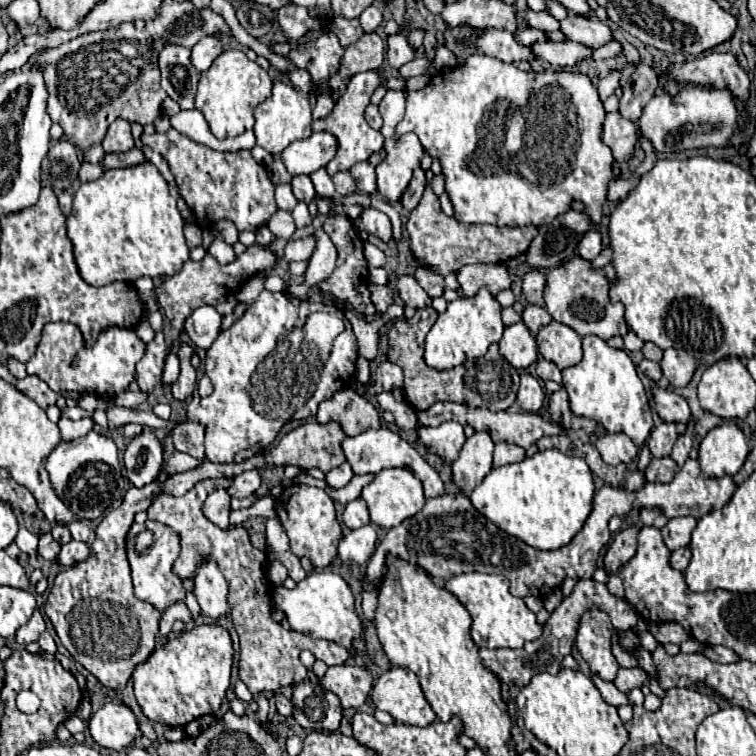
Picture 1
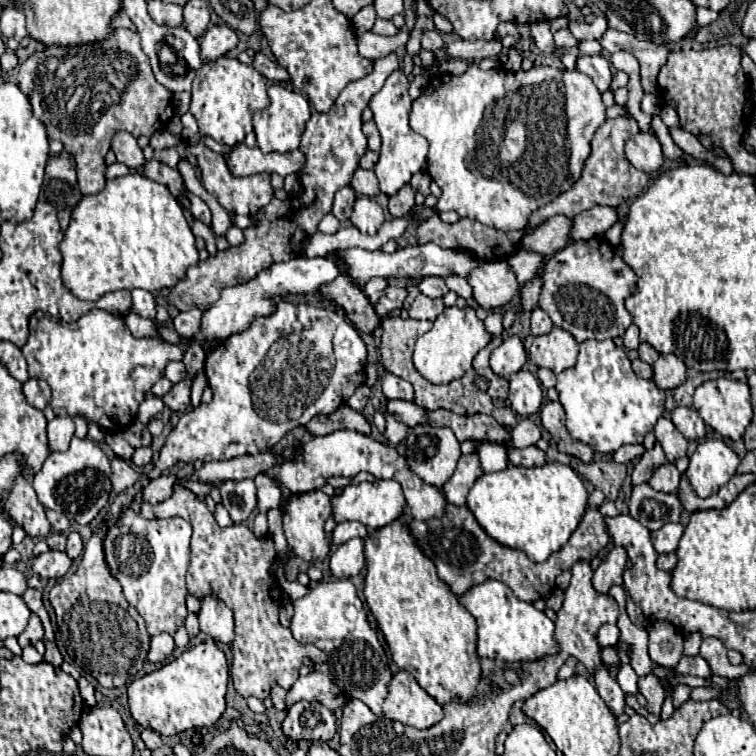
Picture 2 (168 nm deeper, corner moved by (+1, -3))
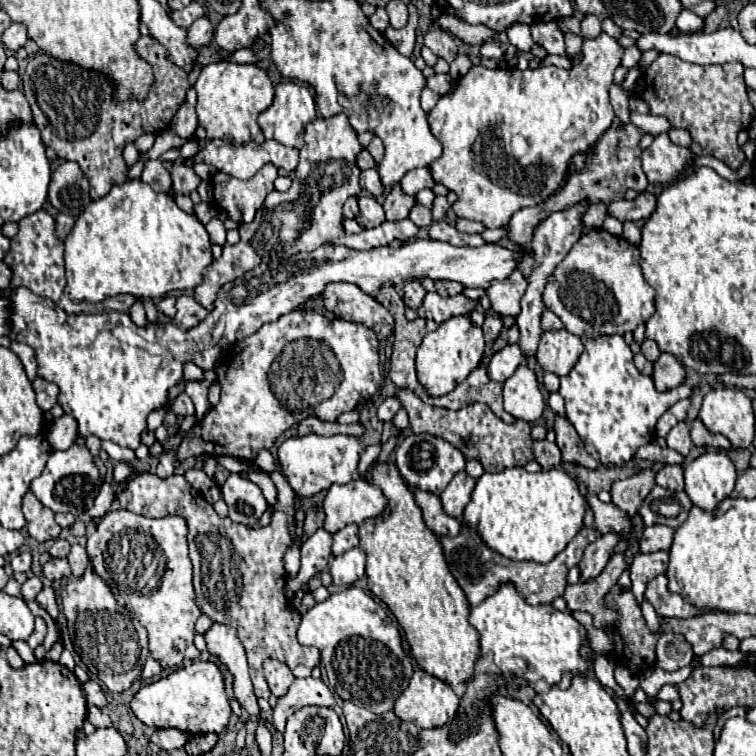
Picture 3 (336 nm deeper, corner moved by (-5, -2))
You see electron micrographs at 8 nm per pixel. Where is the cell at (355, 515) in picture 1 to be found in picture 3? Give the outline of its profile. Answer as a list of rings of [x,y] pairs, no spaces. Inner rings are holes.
[[[353,523],[353,525],[347,525],[333,535],[331,551],[333,551],[333,555],[343,555],[345,551],[349,551],[357,545],[359,545],[359,527]]]

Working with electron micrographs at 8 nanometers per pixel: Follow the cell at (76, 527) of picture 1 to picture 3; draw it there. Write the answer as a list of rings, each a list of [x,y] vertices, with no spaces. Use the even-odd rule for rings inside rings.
[[[77,543],[71,545],[71,553],[69,553],[67,561],[69,561],[69,565],[71,565],[73,577],[75,577],[75,579],[81,579],[85,567],[89,565],[89,559],[87,559],[87,551],[85,551],[85,547],[81,547],[81,545],[77,545]]]

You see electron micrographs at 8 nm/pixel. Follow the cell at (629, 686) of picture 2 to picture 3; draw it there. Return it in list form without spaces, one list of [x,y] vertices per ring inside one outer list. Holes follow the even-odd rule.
[[[655,551],[655,553],[639,553],[635,555],[629,571],[631,571],[631,591],[635,595],[635,599],[641,603],[643,601],[643,593],[645,593],[645,587],[647,583],[665,573],[667,571],[667,551]]]

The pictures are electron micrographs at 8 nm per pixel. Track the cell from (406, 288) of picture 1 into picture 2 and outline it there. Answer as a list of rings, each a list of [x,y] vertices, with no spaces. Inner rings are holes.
[[[419,294],[415,300],[413,300],[413,318],[415,320],[435,320],[441,312],[443,312],[443,300],[437,298],[427,298],[425,294]]]

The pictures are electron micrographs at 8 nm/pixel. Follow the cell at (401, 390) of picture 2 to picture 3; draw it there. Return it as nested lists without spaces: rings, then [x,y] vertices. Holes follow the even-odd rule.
[[[399,389],[397,399],[407,409],[409,427],[413,433],[417,435],[429,433],[449,441],[453,447],[457,447],[463,453],[465,459],[479,461],[483,469],[489,473],[497,473],[507,467],[521,467],[535,459],[531,425],[527,421],[517,419],[513,423],[503,423],[485,403],[471,403],[457,411],[451,411],[445,407],[433,407],[423,403],[413,391],[407,391],[407,389]]]

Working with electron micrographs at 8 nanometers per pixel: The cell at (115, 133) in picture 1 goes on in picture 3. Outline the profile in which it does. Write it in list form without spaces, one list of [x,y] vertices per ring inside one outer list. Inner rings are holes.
[[[147,161],[141,181],[149,183],[155,191],[163,191],[163,193],[171,191],[171,173],[161,161]]]

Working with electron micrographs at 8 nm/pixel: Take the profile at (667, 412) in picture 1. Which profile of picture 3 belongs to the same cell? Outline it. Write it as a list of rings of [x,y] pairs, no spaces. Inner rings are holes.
[[[699,419],[689,421],[689,429],[691,429],[691,439],[697,447],[719,447],[719,449],[727,449],[727,451],[733,449],[729,439],[725,439],[723,435],[715,435],[715,433],[707,431]]]

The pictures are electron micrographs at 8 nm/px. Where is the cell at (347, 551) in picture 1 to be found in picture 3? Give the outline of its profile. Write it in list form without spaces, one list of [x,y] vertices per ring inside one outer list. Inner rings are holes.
[[[355,547],[339,557],[333,557],[329,563],[333,585],[349,587],[365,575],[365,553]]]

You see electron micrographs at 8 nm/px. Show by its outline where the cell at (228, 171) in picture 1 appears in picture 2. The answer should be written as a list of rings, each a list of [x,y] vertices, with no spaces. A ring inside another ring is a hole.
[[[181,140],[177,146],[171,146],[171,148],[165,148],[165,150],[155,150],[155,160],[171,166],[173,170],[177,170],[177,164],[181,160],[187,160],[191,162],[193,168],[199,168],[201,170],[201,184],[205,186],[205,190],[209,194],[213,194],[217,198],[217,202],[231,214],[237,214],[237,216],[249,216],[249,214],[255,214],[259,212],[261,208],[265,208],[271,198],[273,198],[273,188],[269,184],[269,174],[267,172],[261,172],[261,174],[251,174],[251,176],[233,176],[231,170],[229,170],[229,164],[227,164],[227,158],[209,150],[203,142],[197,142],[197,144],[189,144],[187,140]]]

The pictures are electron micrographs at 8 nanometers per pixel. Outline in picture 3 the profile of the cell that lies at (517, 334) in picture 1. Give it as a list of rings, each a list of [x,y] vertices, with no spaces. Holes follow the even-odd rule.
[[[507,345],[503,347],[501,351],[497,351],[489,365],[487,365],[487,375],[497,381],[497,383],[503,383],[505,379],[509,379],[513,375],[513,371],[523,363],[523,355],[519,351],[519,345]]]

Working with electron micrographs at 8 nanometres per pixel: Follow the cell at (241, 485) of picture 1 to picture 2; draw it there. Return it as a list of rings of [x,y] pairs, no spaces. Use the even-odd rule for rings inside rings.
[[[251,478],[245,480],[227,480],[225,484],[219,486],[221,490],[221,498],[223,498],[223,506],[227,508],[227,512],[231,514],[233,522],[243,522],[249,518],[249,514],[253,512],[253,508],[257,506],[257,490],[255,490],[255,482]]]

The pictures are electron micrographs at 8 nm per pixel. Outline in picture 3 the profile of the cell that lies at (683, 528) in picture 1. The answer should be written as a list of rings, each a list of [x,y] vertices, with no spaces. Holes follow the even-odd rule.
[[[663,525],[645,527],[645,529],[643,529],[643,535],[639,537],[639,549],[641,549],[641,553],[669,551],[673,533],[675,533],[675,531],[673,531],[671,527],[663,527]]]

